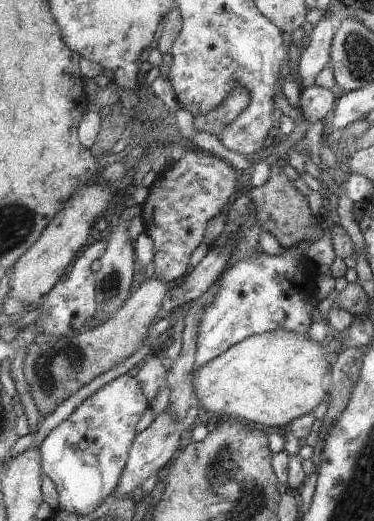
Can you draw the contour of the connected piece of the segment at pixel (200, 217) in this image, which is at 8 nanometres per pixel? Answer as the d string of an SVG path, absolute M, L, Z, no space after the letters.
M187 150L183 158L170 163L149 187L142 204L147 234L155 243L155 273L173 282L188 273L195 250L205 240L207 225L219 216L237 192L237 172L229 162L206 150Z

